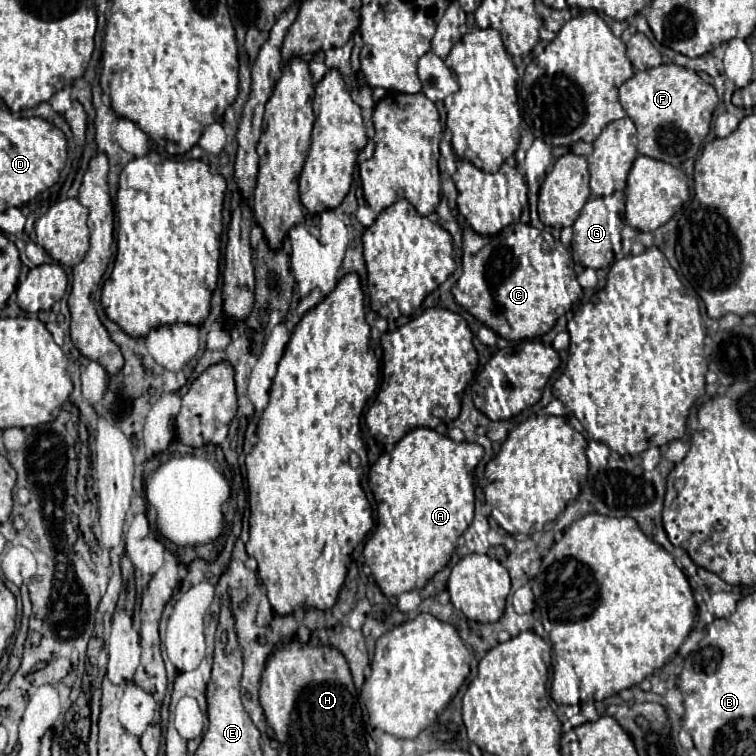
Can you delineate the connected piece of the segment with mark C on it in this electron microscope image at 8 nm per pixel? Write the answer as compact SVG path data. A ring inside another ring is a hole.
M511 223L495 237L483 237L471 227L463 231L463 275L453 287L455 301L479 323L491 327L507 341L545 335L583 295L573 261L561 241L551 233L525 223Z

